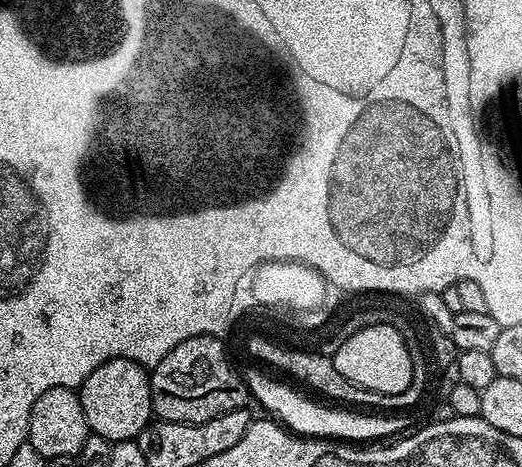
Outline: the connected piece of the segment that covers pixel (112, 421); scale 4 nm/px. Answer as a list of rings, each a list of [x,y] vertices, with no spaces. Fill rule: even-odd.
[[[116,358],[115,360],[107,360],[107,364],[99,364],[99,368],[95,368],[95,372],[91,372],[91,376],[87,376],[87,380],[79,387],[82,408],[86,414],[86,422],[90,431],[103,436],[111,444],[131,442],[140,436],[154,417],[149,376],[150,371],[146,367],[126,358]]]

